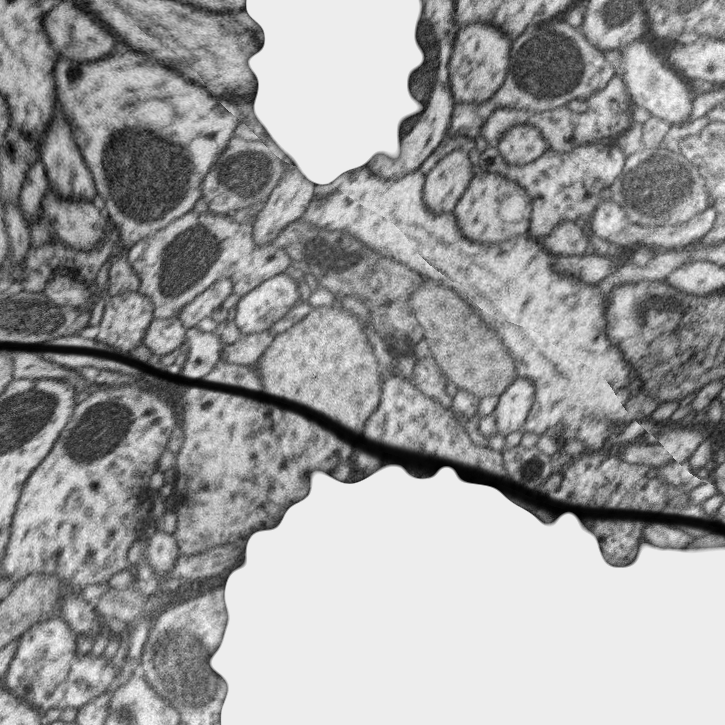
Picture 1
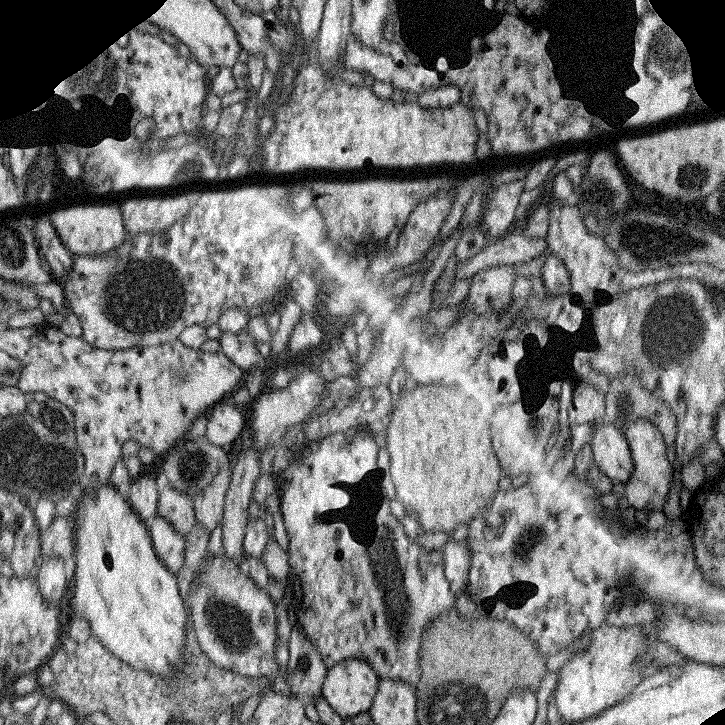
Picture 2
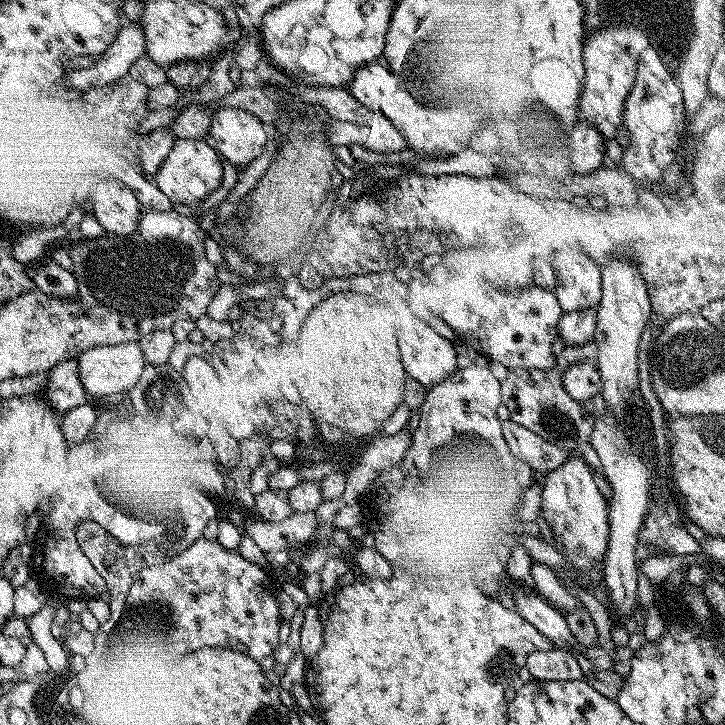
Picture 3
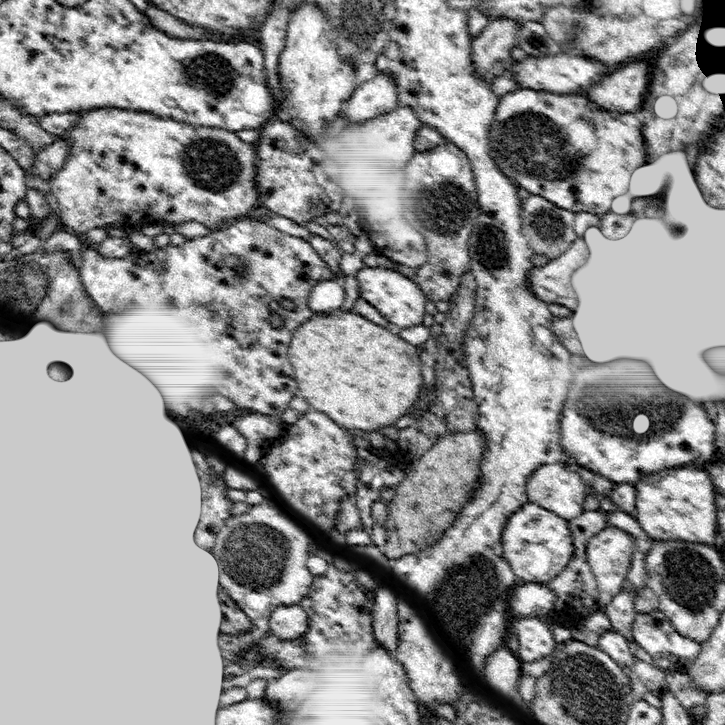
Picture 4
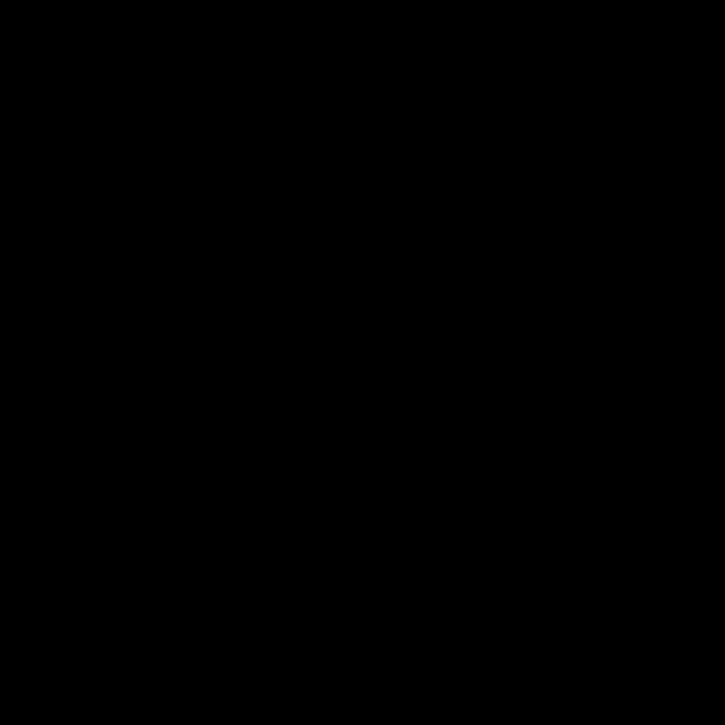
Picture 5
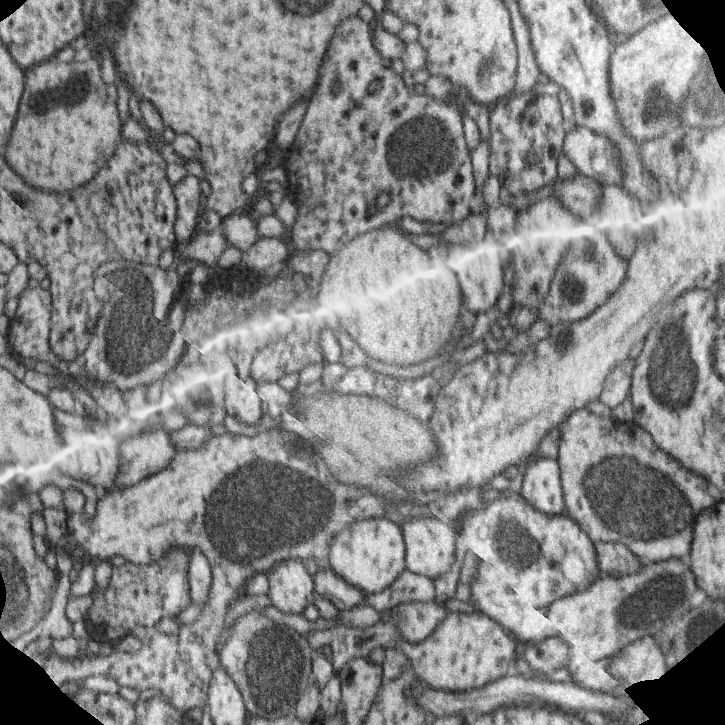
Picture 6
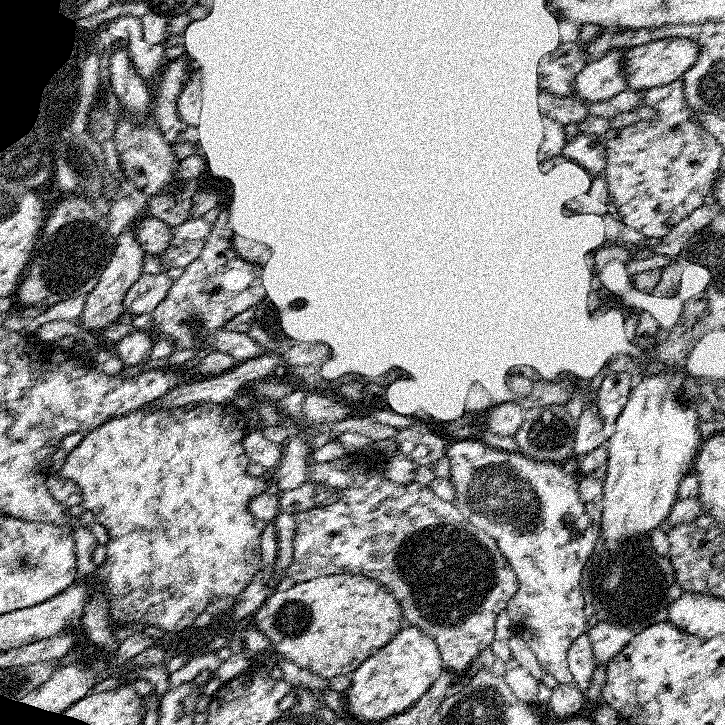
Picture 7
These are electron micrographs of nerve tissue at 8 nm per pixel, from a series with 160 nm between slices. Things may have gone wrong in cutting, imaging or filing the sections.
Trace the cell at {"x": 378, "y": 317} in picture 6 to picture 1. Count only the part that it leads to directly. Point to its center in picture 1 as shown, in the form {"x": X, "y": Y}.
{"x": 316, "y": 385}

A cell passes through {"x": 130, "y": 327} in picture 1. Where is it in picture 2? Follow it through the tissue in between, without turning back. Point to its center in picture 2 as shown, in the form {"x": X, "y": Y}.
{"x": 646, "y": 488}

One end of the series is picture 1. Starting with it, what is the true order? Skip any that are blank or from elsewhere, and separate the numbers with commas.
1, 4, 6, 3, 7, 2

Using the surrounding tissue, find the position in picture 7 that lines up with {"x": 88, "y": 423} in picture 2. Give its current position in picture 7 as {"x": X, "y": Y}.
{"x": 581, "y": 538}

